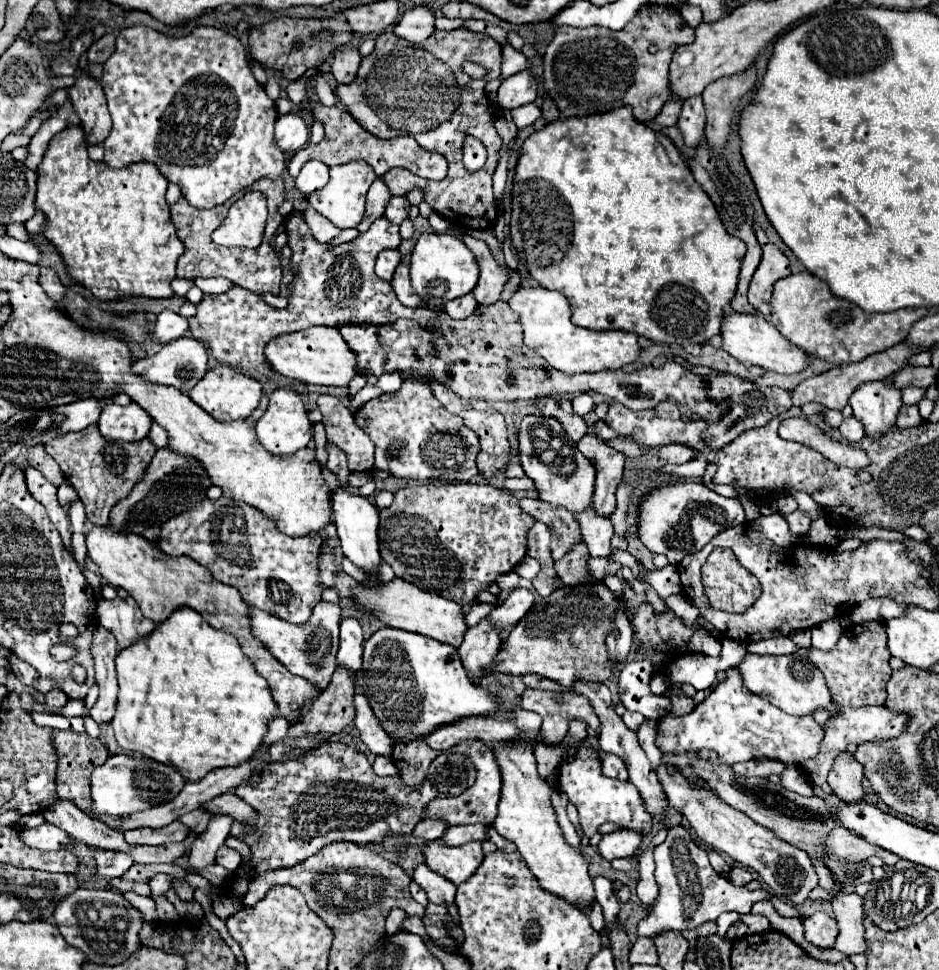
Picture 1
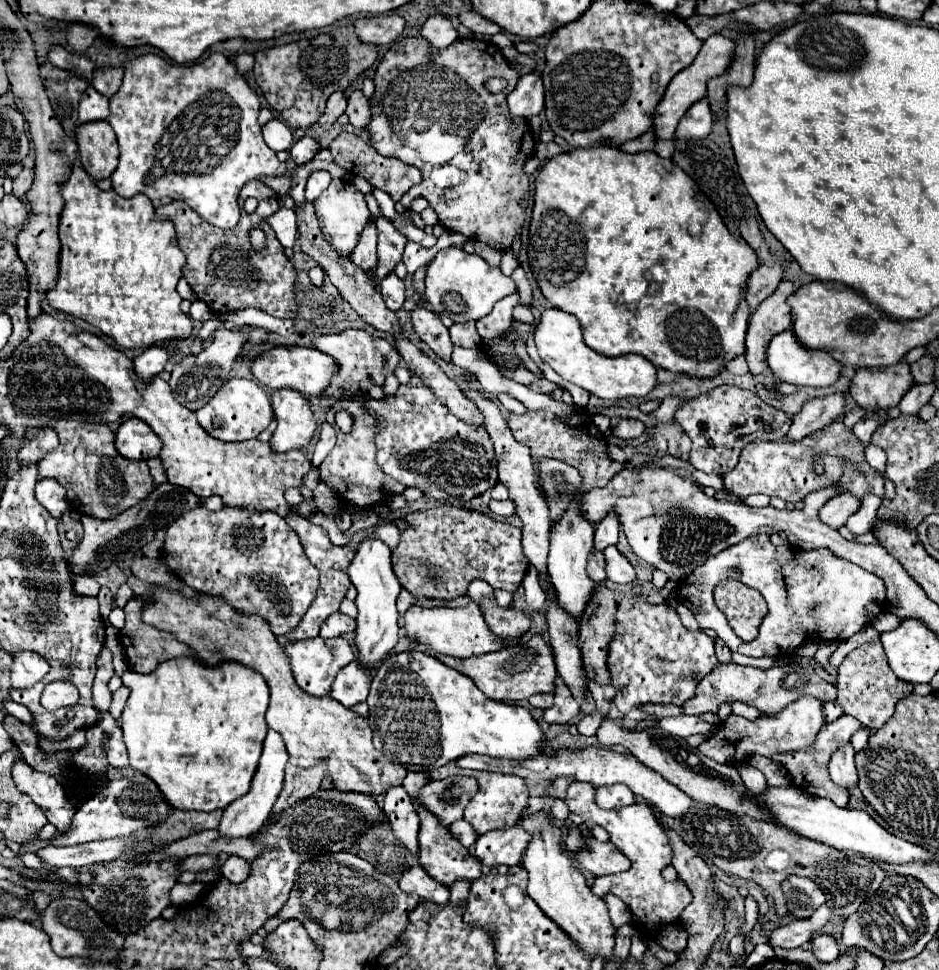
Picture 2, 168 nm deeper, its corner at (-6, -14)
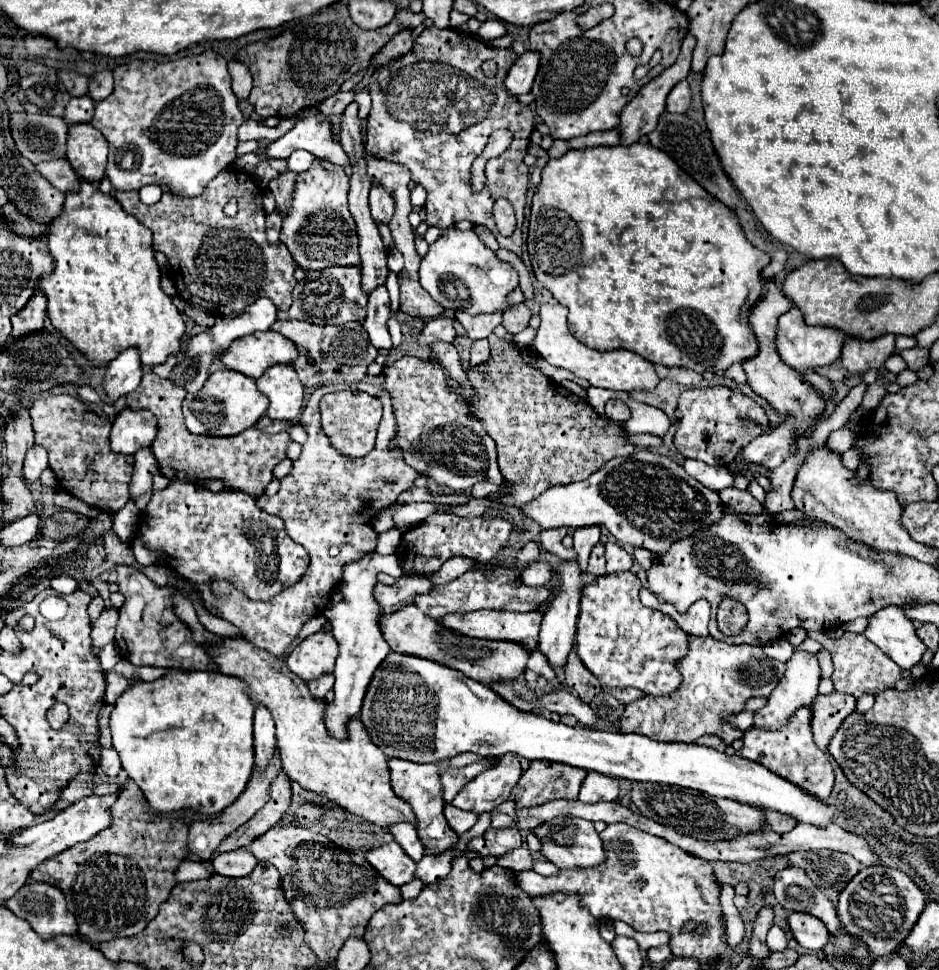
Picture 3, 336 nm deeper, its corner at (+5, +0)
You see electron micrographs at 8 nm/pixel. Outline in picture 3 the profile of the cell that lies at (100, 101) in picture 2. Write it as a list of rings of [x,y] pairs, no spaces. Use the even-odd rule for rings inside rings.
[[[72,97],[66,105],[64,119],[68,125],[90,123],[92,113],[94,113],[94,101],[90,97]]]

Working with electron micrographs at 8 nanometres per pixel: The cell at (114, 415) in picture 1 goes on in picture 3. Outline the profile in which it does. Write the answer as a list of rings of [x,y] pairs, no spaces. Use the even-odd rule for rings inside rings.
[[[124,409],[116,415],[110,443],[114,453],[134,455],[138,449],[150,447],[158,433],[158,421],[150,411]]]

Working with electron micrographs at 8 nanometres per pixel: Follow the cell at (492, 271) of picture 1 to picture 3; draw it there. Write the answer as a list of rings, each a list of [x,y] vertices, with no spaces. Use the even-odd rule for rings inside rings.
[[[456,313],[456,319],[462,323],[462,327],[466,329],[466,335],[472,341],[478,339],[486,339],[492,335],[494,327],[500,325],[502,321],[502,313],[492,313],[492,315],[468,315],[468,313]]]

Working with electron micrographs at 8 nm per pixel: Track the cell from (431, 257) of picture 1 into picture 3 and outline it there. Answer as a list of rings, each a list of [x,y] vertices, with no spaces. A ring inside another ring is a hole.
[[[450,227],[442,231],[438,241],[430,245],[426,257],[422,259],[420,285],[446,309],[480,315],[512,307],[508,303],[508,295],[518,287],[518,273],[512,265],[500,261],[472,229],[458,231],[456,227]]]

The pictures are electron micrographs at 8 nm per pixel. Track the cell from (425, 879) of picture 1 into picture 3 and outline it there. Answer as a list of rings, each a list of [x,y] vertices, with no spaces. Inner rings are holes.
[[[392,841],[366,851],[366,861],[392,885],[402,887],[414,879],[416,863],[404,853],[404,849]]]

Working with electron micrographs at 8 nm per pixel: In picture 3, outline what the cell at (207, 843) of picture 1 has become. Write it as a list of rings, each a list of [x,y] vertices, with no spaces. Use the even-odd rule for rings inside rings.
[[[254,703],[254,751],[256,751],[256,765],[266,767],[274,755],[276,735],[274,735],[274,721],[266,707]]]

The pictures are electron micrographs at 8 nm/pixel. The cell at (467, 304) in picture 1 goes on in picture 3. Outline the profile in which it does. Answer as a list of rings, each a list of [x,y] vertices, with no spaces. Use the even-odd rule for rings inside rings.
[[[438,317],[426,323],[426,327],[422,329],[420,337],[418,337],[418,345],[432,345],[436,341],[444,341],[444,343],[452,343],[456,337],[456,331],[452,327],[454,319],[448,317]]]

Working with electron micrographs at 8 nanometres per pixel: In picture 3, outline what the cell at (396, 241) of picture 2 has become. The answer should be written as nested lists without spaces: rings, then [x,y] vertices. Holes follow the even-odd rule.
[[[374,183],[370,189],[370,211],[376,223],[386,223],[386,225],[394,215],[394,197],[378,183]]]

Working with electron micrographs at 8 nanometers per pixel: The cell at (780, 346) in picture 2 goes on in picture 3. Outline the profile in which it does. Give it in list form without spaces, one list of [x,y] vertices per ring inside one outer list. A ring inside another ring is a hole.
[[[796,307],[786,311],[778,319],[778,337],[776,337],[778,353],[786,361],[786,365],[790,365],[790,367],[794,367],[798,371],[806,371],[806,369],[814,369],[814,367],[824,367],[824,365],[834,363],[840,357],[844,339],[846,339],[846,335],[842,331],[832,329],[832,327],[824,327],[824,325],[810,327],[810,325],[806,325],[800,309],[796,309]]]

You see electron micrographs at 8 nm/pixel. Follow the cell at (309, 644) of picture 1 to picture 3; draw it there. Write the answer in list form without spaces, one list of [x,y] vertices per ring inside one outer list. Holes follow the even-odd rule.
[[[318,631],[304,639],[286,659],[286,663],[294,675],[298,675],[302,681],[310,681],[326,673],[332,673],[336,657],[338,645],[332,633]]]

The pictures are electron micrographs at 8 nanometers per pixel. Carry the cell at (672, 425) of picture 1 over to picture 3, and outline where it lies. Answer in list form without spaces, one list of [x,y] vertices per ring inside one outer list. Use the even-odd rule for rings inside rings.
[[[610,399],[610,401],[606,403],[606,417],[612,419],[612,421],[622,423],[622,421],[628,421],[628,419],[630,419],[630,409],[628,409],[622,401]]]

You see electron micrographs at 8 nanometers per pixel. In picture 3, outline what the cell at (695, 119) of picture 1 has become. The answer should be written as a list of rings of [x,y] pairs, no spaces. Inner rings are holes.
[[[680,81],[672,87],[668,99],[666,99],[666,111],[670,113],[686,113],[686,109],[690,107],[690,89],[688,89],[688,83],[686,81]]]

